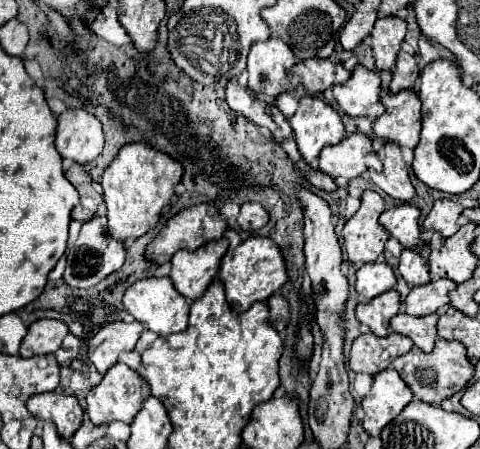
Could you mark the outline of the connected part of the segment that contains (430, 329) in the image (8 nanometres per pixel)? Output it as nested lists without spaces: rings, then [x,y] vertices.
[[[400,312],[396,318],[390,320],[390,328],[398,334],[408,336],[424,352],[432,352],[436,336],[438,336],[436,322],[438,322],[438,314],[428,314],[424,318],[416,318],[416,316]]]

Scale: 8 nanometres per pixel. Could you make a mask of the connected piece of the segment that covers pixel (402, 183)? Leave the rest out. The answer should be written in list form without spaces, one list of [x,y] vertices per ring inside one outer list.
[[[386,142],[380,150],[378,156],[384,164],[382,172],[370,172],[370,180],[382,188],[390,198],[398,202],[410,202],[414,198],[414,186],[408,178],[408,168],[404,164],[400,146],[394,142]]]

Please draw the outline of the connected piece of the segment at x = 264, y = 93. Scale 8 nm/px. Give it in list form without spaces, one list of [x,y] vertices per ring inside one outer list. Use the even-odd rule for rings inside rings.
[[[268,38],[266,42],[252,44],[248,54],[248,88],[256,98],[262,98],[272,106],[282,92],[296,88],[284,86],[294,64],[294,52],[280,38]]]

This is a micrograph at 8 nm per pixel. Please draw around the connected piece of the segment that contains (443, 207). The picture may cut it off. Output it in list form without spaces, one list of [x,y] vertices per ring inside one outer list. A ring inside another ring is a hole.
[[[436,200],[434,208],[430,210],[428,218],[424,220],[424,228],[426,230],[438,230],[444,238],[456,234],[458,226],[458,218],[462,214],[464,206],[460,202],[452,202],[452,200]]]

